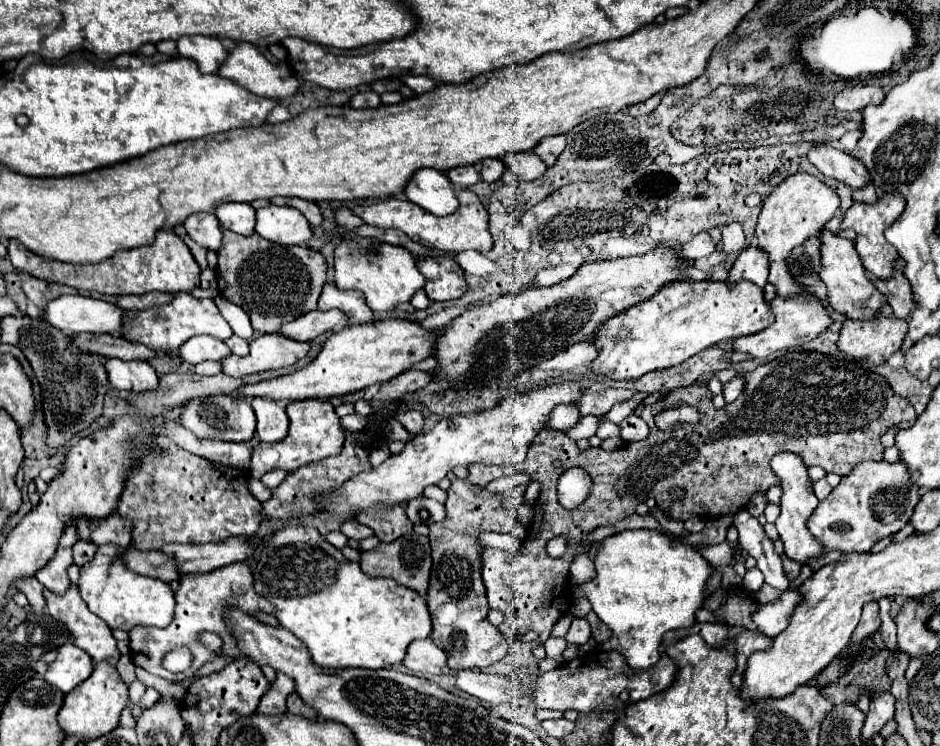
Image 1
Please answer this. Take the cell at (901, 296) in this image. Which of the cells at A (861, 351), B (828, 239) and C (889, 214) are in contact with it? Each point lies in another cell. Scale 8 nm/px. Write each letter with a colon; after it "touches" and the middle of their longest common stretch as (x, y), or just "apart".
A: touches (900, 318)
B: touches (880, 291)
C: touches (892, 273)

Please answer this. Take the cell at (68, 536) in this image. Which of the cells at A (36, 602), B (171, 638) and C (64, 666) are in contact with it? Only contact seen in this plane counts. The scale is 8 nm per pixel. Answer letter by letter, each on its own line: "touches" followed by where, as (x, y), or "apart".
A: touches (38, 581)
B: apart
C: apart

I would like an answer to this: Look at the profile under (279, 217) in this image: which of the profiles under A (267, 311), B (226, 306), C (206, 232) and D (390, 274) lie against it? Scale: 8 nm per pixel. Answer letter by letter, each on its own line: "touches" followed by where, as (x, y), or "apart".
A: touches (279, 242)
B: apart
C: apart
D: apart

